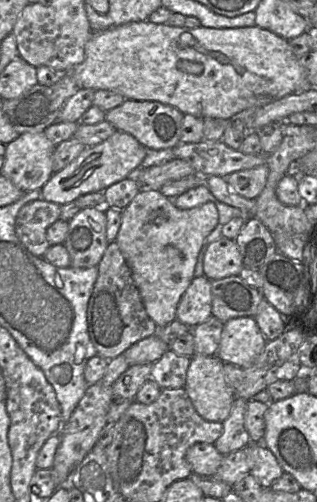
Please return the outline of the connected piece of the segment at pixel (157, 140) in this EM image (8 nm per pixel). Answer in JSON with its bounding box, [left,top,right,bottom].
[106,99,184,150]

